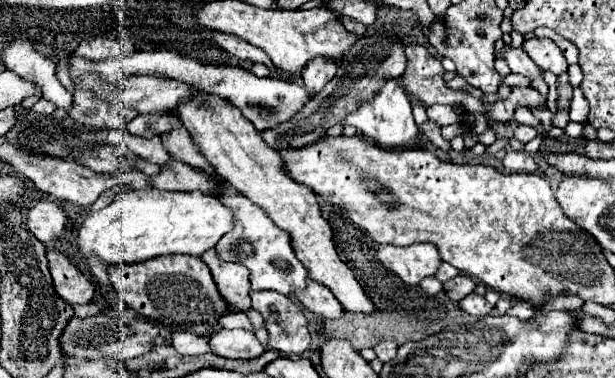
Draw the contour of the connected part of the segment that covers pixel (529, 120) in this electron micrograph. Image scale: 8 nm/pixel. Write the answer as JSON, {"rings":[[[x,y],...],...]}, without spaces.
{"rings":[[[517,107],[514,111],[513,118],[520,124],[534,127],[538,135],[545,136],[545,131],[540,122],[538,122],[537,118],[532,115],[532,112],[527,107]]]}

